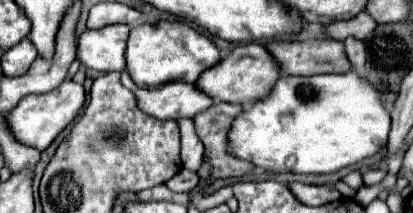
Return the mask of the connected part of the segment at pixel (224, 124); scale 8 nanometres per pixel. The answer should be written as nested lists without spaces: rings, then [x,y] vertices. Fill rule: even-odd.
[[[214,102],[206,112],[194,116],[194,128],[204,144],[204,162],[210,164],[212,178],[240,178],[252,172],[250,162],[232,158],[226,152],[226,134],[234,116],[242,110],[238,104]],[[232,166],[232,174],[230,174]]]

